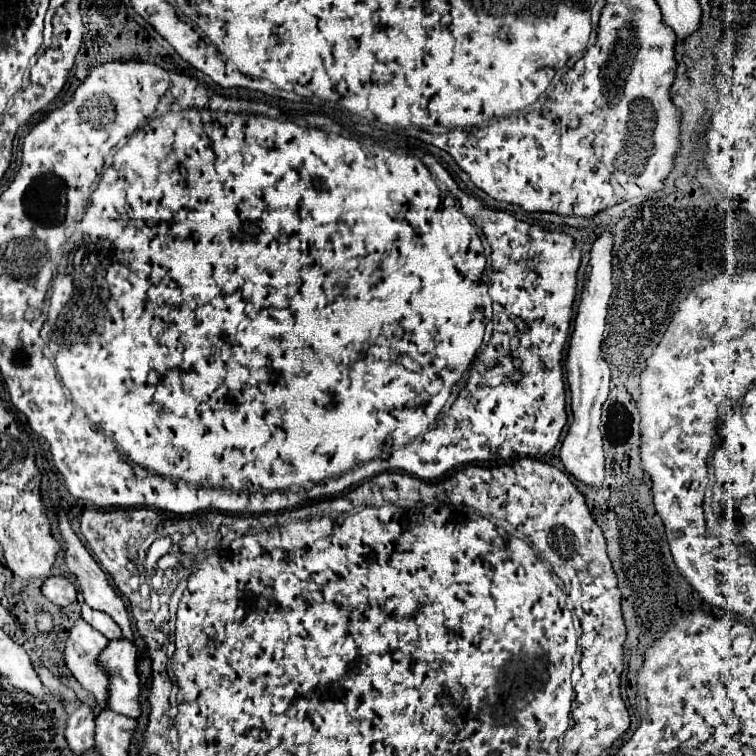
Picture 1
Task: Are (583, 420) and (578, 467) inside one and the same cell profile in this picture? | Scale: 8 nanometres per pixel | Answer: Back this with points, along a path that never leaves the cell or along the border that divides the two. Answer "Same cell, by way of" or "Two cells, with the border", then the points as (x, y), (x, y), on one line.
Same cell, by way of (577, 444)

